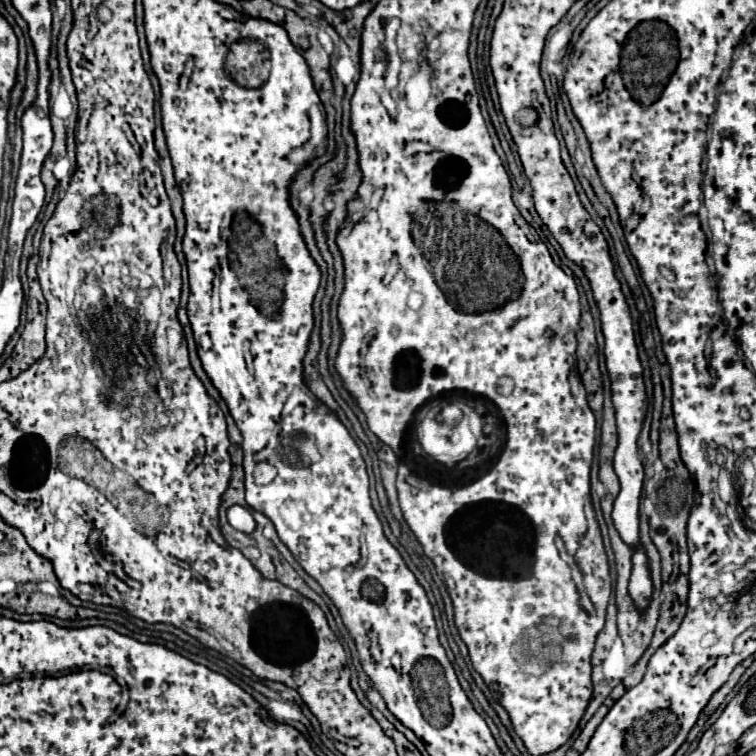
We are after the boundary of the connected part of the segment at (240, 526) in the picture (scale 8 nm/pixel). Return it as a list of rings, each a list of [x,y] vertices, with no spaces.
[[[231,505],[227,509],[227,519],[229,519],[229,525],[235,527],[237,531],[243,531],[243,533],[251,533],[255,529],[255,519],[251,517],[251,513],[241,507],[241,505]]]

